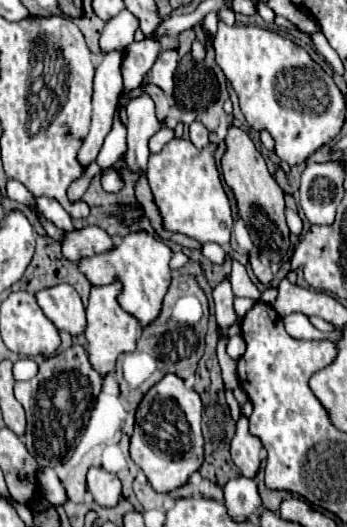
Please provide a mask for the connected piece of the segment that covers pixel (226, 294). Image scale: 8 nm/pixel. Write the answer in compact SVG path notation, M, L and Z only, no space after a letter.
M225 279L215 286L213 300L215 300L215 314L219 326L229 326L233 322L239 322L239 318L233 312L233 292L229 280Z

